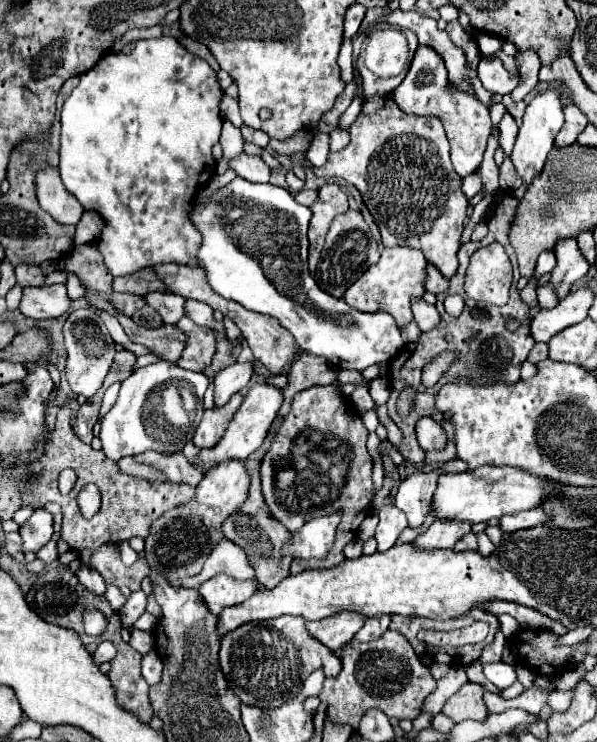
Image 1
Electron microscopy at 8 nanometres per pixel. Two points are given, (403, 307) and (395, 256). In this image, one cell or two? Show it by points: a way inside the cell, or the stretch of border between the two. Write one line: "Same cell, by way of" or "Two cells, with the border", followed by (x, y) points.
Same cell, by way of (386, 286)

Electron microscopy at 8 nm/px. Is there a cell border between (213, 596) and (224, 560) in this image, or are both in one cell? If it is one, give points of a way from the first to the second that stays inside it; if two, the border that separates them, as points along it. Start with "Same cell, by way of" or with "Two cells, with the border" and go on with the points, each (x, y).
Two cells, with the border (198, 590), (204, 584), (204, 581), (207, 581), (212, 577), (218, 576), (220, 573), (227, 573), (227, 576), (235, 577), (235, 580), (255, 580)

